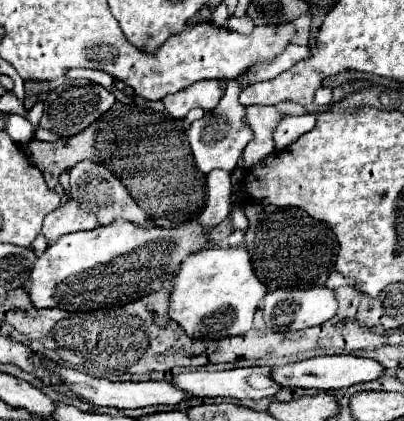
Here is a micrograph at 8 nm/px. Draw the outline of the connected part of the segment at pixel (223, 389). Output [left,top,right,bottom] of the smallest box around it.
[168,367,280,399]

